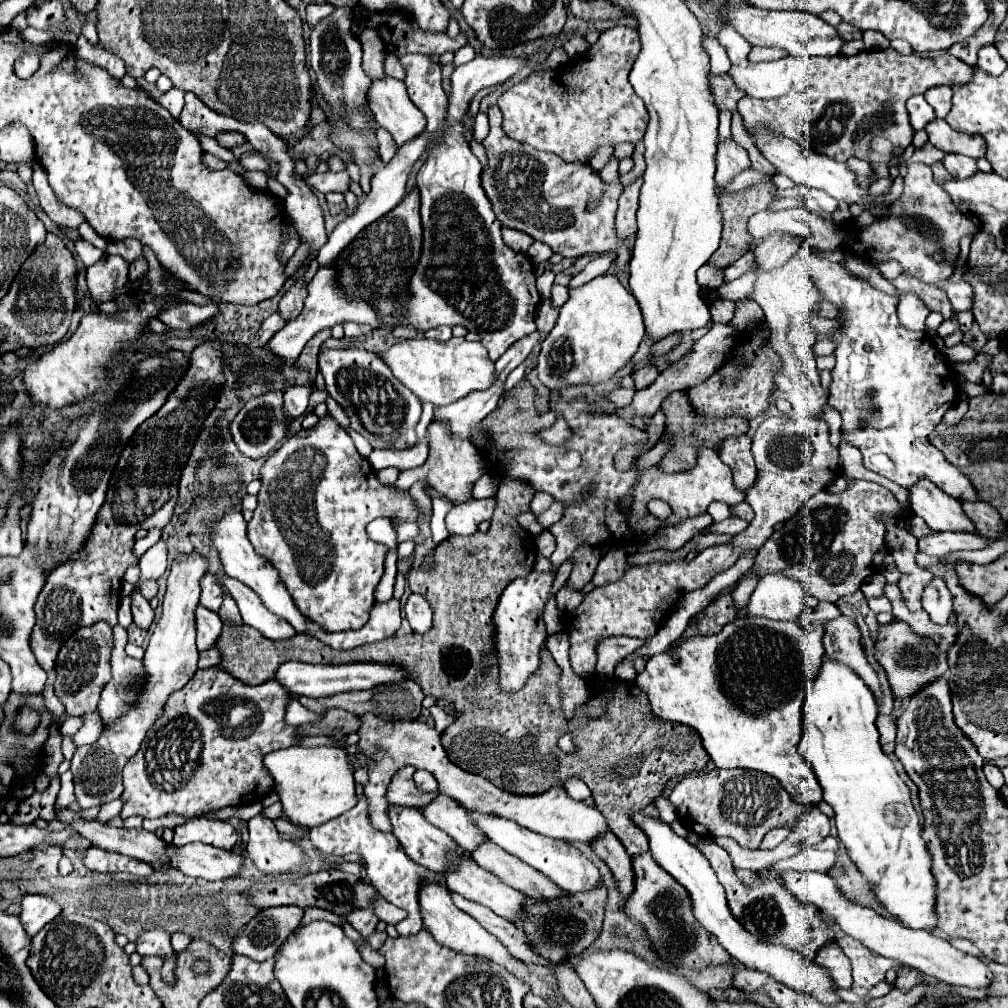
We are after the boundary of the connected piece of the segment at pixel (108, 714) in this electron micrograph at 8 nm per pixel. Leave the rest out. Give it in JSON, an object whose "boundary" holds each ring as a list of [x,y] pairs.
{"boundary":[[[114,625],[114,651],[112,651],[112,679],[104,685],[98,713],[102,723],[112,725],[116,715],[122,715],[128,709],[128,703],[140,691],[140,683],[144,683],[142,661],[136,661],[124,653],[124,645],[128,643],[128,633],[122,625]]]}

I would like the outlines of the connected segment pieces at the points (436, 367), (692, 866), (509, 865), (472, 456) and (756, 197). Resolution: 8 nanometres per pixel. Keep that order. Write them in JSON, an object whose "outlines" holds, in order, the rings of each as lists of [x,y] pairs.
{"outlines":[[[[452,337],[448,341],[436,339],[402,339],[388,345],[378,357],[392,369],[394,377],[408,387],[420,401],[432,405],[448,405],[454,399],[462,399],[468,391],[486,389],[494,381],[494,363],[488,359],[488,351],[478,341],[464,337]]],[[[634,811],[632,813],[632,821],[636,827],[640,827],[644,831],[644,835],[648,837],[650,843],[650,853],[654,857],[654,861],[668,871],[682,887],[688,889],[690,897],[692,897],[692,907],[694,907],[694,915],[696,919],[718,939],[718,943],[740,963],[768,973],[770,977],[774,977],[776,981],[784,983],[786,987],[792,987],[794,991],[806,993],[810,997],[814,997],[816,1001],[820,1001],[824,1007],[836,1007],[842,1003],[840,999],[840,987],[834,983],[830,971],[818,963],[810,963],[806,961],[798,951],[792,951],[788,947],[782,947],[778,943],[770,943],[754,933],[750,933],[748,929],[744,929],[744,925],[732,915],[728,901],[726,901],[726,891],[724,887],[720,887],[720,881],[716,877],[716,873],[712,871],[710,863],[704,859],[704,855],[700,855],[700,851],[690,845],[686,839],[682,839],[680,835],[674,833],[674,829],[664,823],[662,819],[654,819],[644,815],[642,811]]],[[[486,841],[478,849],[474,849],[472,859],[480,867],[492,871],[506,885],[510,885],[534,899],[554,899],[554,897],[562,895],[562,889],[556,887],[546,875],[532,869],[518,857],[512,857],[508,851],[494,845],[492,841]]],[[[432,419],[432,423],[428,425],[428,459],[424,465],[416,467],[416,469],[408,469],[408,471],[402,471],[398,481],[396,481],[396,487],[400,489],[410,489],[416,481],[426,481],[428,485],[432,485],[436,491],[440,491],[442,495],[454,499],[456,503],[464,503],[470,499],[470,491],[472,491],[472,485],[486,473],[488,465],[484,463],[484,457],[480,455],[480,451],[476,451],[472,447],[470,441],[466,439],[460,439],[456,435],[452,435],[446,427],[444,421],[440,419]]],[[[768,183],[768,187],[750,187],[748,191],[742,191],[740,195],[722,195],[720,197],[720,211],[722,211],[722,219],[724,219],[724,229],[722,229],[720,247],[714,251],[714,255],[708,261],[712,267],[726,269],[732,261],[740,259],[746,251],[750,251],[752,239],[748,235],[748,219],[754,213],[768,209],[768,205],[774,201],[772,189],[774,189],[774,183]]]]}

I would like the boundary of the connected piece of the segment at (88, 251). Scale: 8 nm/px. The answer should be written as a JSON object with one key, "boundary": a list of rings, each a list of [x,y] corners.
{"boundary":[[[78,239],[78,241],[74,243],[74,247],[76,247],[76,253],[78,253],[78,257],[82,259],[82,263],[84,263],[86,267],[94,265],[94,263],[104,255],[100,249],[96,249],[94,245],[90,245],[90,243],[84,241],[84,239]]]}

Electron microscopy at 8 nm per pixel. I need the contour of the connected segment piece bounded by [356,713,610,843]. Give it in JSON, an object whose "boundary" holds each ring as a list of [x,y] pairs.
{"boundary":[[[366,713],[360,717],[360,729],[358,729],[360,741],[356,747],[366,759],[366,773],[368,783],[364,785],[364,795],[368,795],[368,801],[372,803],[372,823],[380,827],[380,831],[390,831],[390,823],[386,817],[388,801],[386,801],[386,787],[388,779],[392,779],[394,771],[398,771],[404,765],[412,765],[416,769],[430,771],[440,785],[440,791],[452,795],[452,799],[460,801],[466,809],[476,811],[488,811],[494,815],[504,815],[508,819],[514,819],[522,827],[528,827],[530,831],[536,831],[540,835],[562,839],[562,841],[582,841],[592,843],[604,833],[610,831],[606,817],[596,809],[582,801],[574,801],[566,795],[564,789],[552,789],[540,795],[514,795],[508,791],[502,791],[494,787],[488,779],[480,775],[472,775],[460,767],[456,767],[448,757],[440,743],[440,735],[434,727],[430,727],[424,721],[384,721],[376,717],[374,713]]]}

